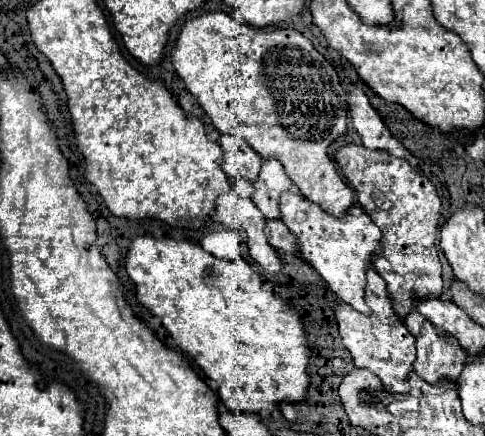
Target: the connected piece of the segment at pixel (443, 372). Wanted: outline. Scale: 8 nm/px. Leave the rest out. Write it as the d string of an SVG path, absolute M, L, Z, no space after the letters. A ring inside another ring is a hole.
M424 321L422 333L416 337L416 349L416 375L420 375L430 385L440 385L442 381L458 385L460 373L466 365L466 353L456 345L454 339L440 337L434 325L430 325L430 321Z

